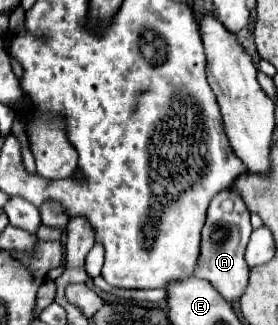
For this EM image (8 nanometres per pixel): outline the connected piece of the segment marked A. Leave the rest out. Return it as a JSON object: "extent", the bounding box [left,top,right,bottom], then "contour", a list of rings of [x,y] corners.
{"extent":[195,190,251,302],"contour":[[[233,190],[219,192],[207,212],[207,222],[201,232],[201,254],[195,264],[195,278],[207,280],[227,302],[237,302],[249,282],[249,268],[245,262],[245,248],[251,236],[251,222],[249,222],[249,210],[239,194]]]}

